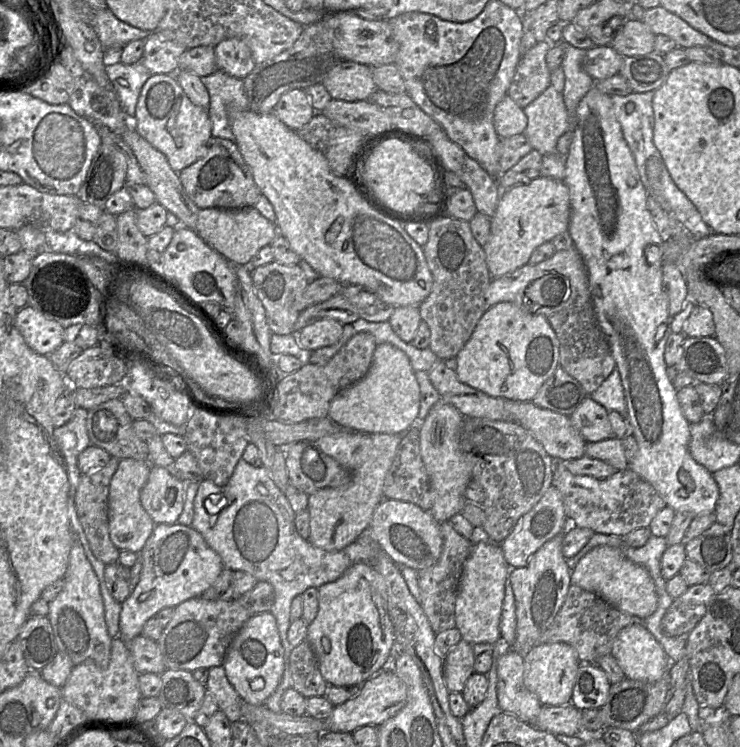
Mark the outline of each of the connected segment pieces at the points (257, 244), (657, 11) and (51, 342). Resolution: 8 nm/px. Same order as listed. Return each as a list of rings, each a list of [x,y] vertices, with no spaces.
[[[254,207],[238,210],[200,209],[195,232],[233,265],[248,264],[261,248],[269,246],[279,234],[276,224],[270,222]]]
[[[662,6],[645,10],[642,21],[653,34],[665,35],[673,39],[677,47],[711,46],[710,38]]]
[[[30,305],[17,310],[16,327],[29,348],[40,355],[49,356],[64,342],[64,328]]]

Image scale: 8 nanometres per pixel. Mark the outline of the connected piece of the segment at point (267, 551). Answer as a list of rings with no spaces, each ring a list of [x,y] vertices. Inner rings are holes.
[[[242,458],[225,486],[217,486],[207,479],[202,479],[198,483],[192,527],[220,556],[225,568],[247,572],[258,581],[269,582],[274,588],[275,600],[270,613],[276,618],[284,649],[284,672],[280,683],[264,705],[275,713],[281,712],[280,702],[284,692],[293,688],[290,672],[290,654],[293,647],[288,641],[288,629],[292,622],[290,615],[292,600],[310,587],[319,588],[323,584],[337,580],[356,562],[372,562],[377,554],[383,551],[369,527],[343,550],[323,550],[299,535],[295,526],[295,516],[296,513],[285,493],[274,483],[270,470],[263,466],[252,466]],[[220,493],[230,500],[230,504],[218,513],[209,515],[203,504],[211,494]]]

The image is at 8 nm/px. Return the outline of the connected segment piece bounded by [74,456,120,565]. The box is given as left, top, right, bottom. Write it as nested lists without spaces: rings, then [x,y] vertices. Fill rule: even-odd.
[[[111,457],[106,466],[91,473],[81,474],[75,495],[78,519],[88,539],[94,556],[105,565],[118,562],[120,550],[112,543],[109,535],[108,496],[112,476],[117,470],[120,459]]]

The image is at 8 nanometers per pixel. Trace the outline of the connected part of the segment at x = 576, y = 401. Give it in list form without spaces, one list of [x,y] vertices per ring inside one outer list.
[[[559,365],[542,384],[532,402],[540,408],[569,416],[586,396],[581,384]]]

